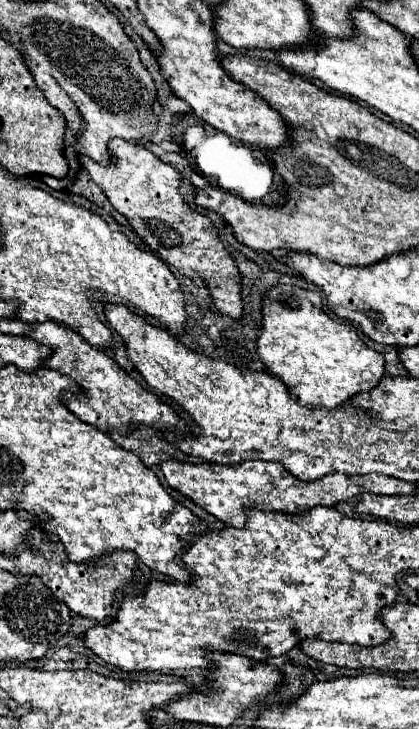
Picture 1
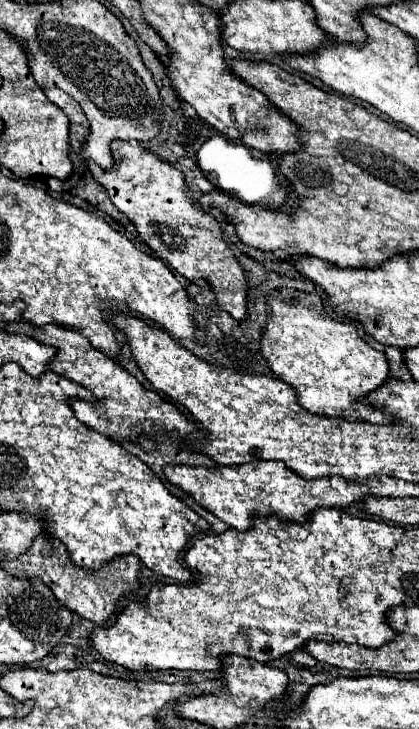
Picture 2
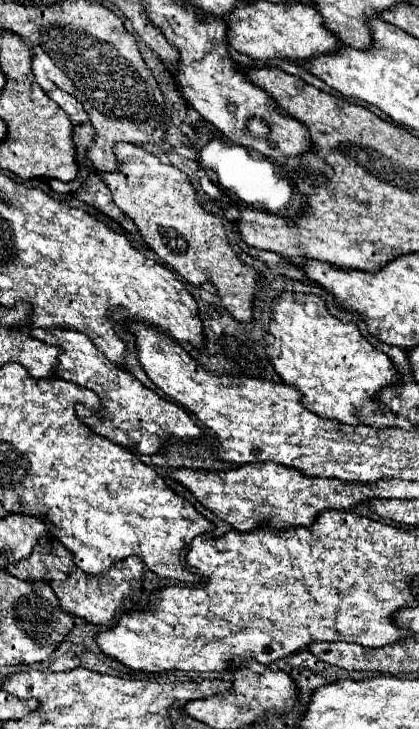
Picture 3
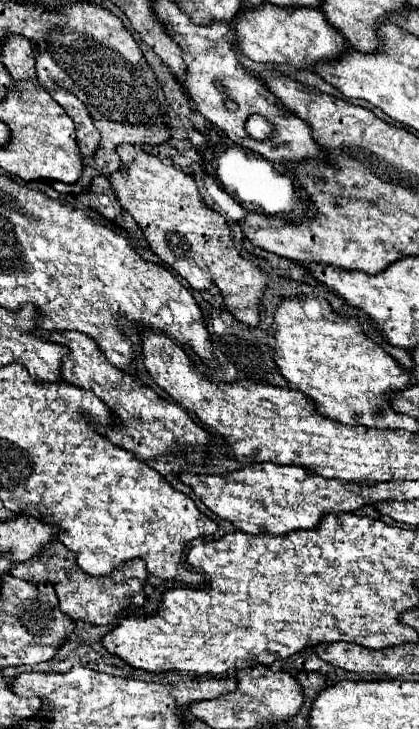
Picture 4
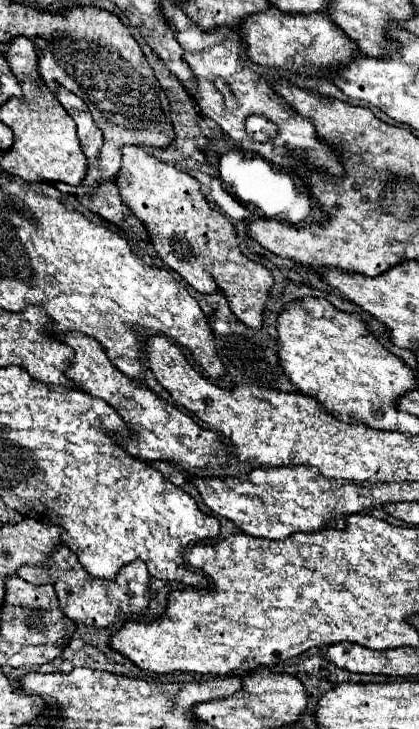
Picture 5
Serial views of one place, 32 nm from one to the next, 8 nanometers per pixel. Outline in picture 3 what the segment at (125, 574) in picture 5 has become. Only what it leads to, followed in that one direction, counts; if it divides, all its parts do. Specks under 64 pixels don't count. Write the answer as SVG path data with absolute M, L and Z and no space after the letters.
M42 536L36 544L36 550L32 550L30 556L26 556L20 562L6 564L6 570L20 580L44 580L58 596L62 610L66 610L68 614L80 616L92 624L110 624L122 610L126 610L126 606L130 604L130 594L134 604L140 602L138 594L140 594L144 562L136 556L128 556L116 562L112 568L108 568L108 572L90 576L72 564L70 554L60 540Z

